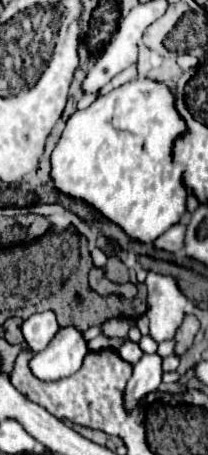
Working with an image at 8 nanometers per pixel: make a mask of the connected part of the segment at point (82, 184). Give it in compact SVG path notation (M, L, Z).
M132 79L122 87L98 97L90 107L76 111L50 155L50 179L54 187L70 197L82 199L108 221L118 225L130 239L152 243L186 211L186 187L182 177L172 171L172 145L186 131L186 123L174 109L174 93L150 79Z

